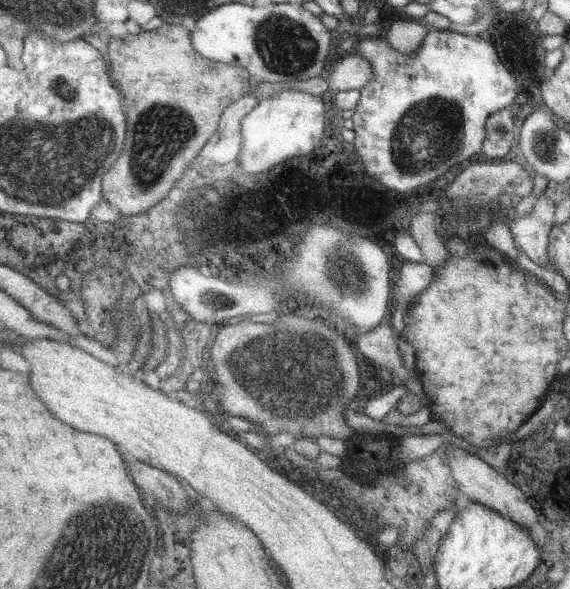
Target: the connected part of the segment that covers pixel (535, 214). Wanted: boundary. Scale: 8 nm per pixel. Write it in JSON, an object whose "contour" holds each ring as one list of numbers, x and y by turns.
{"contour":[[542,192,535,198,533,209,528,214,515,217,507,223,514,244,530,261,542,268,545,268,544,264,548,261,546,251,548,235,553,226,553,212,553,201,549,201]]}

